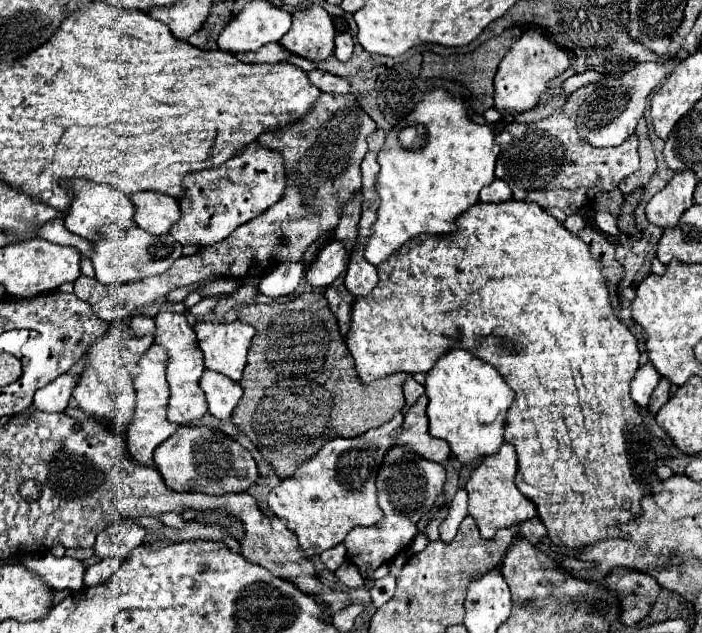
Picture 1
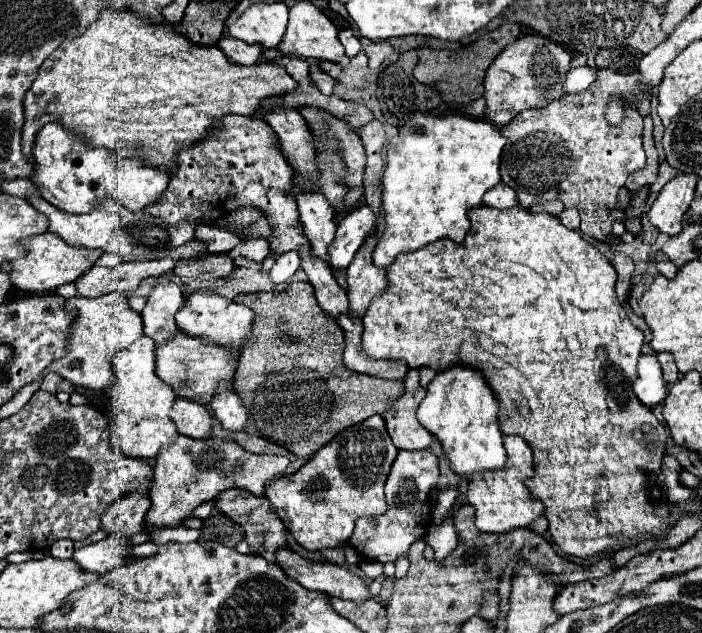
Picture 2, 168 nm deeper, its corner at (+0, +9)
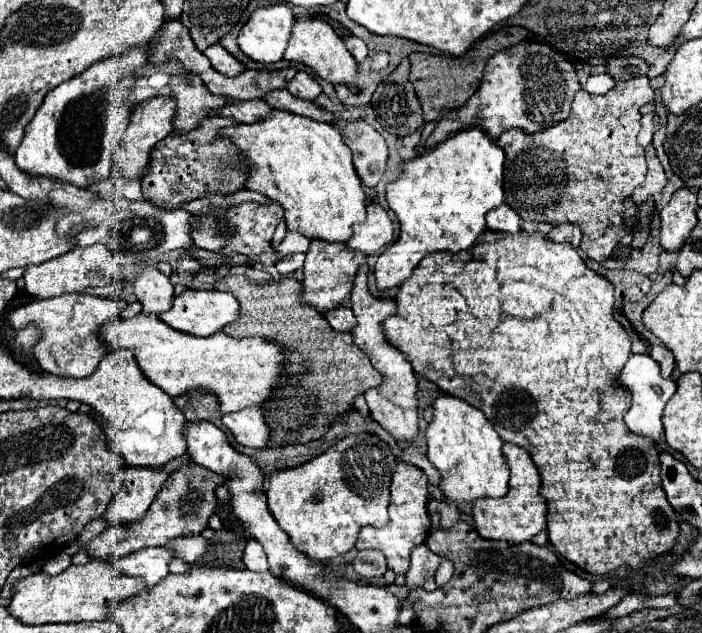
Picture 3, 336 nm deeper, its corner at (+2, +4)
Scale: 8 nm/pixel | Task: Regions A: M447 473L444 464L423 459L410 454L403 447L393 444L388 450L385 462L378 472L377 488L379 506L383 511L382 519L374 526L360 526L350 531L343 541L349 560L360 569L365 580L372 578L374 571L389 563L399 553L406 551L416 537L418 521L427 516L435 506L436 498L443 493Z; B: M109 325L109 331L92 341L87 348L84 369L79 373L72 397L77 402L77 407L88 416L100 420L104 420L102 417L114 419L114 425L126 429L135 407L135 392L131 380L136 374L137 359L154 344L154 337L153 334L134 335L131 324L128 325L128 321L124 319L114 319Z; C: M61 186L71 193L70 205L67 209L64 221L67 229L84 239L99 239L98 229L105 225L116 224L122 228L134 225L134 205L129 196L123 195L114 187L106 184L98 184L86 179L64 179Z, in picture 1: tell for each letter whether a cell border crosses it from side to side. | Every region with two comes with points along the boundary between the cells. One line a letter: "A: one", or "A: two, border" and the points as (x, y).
A: one
B: one
C: one

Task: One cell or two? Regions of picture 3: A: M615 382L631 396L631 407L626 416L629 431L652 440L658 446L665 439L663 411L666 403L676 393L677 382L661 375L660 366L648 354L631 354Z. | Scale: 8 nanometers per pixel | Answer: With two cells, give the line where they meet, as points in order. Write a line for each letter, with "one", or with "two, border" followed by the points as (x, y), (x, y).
A: one

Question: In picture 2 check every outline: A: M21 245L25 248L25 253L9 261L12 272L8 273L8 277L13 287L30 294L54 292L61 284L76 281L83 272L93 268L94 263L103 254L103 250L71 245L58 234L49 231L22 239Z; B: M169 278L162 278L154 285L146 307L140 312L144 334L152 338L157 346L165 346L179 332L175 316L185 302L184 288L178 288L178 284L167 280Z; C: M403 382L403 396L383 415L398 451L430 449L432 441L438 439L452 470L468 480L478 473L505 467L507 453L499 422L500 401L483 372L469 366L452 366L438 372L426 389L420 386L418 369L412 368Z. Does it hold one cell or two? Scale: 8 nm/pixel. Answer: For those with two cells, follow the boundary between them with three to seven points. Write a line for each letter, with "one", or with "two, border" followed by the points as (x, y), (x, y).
A: one
B: one
C: two, border (427, 389), (425, 396), (417, 407), (416, 416), (435, 438)

